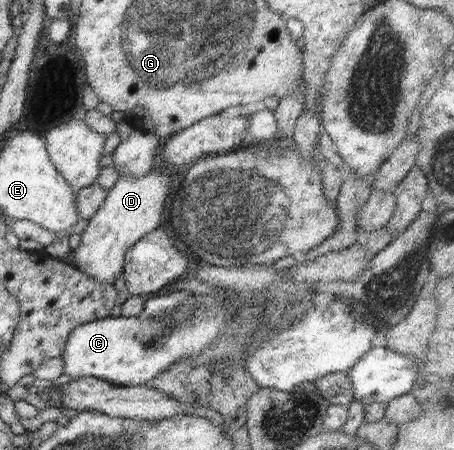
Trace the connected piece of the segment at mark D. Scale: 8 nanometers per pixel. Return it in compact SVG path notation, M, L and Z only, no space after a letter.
M156 167L139 177L129 173L120 175L90 218L87 228L81 232L80 243L75 248L74 266L95 281L114 283L123 272L126 250L163 224L163 212L167 206L167 196L173 192L170 184L175 175L172 170Z

